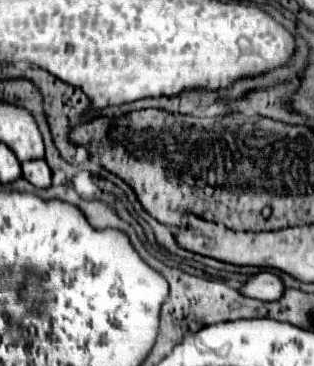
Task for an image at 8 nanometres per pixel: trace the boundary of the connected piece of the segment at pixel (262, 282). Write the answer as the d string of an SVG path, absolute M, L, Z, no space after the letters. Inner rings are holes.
M269 272L255 274L239 288L239 292L245 298L255 298L255 300L265 300L265 302L281 298L281 290L283 290L283 282L275 274L269 274Z

